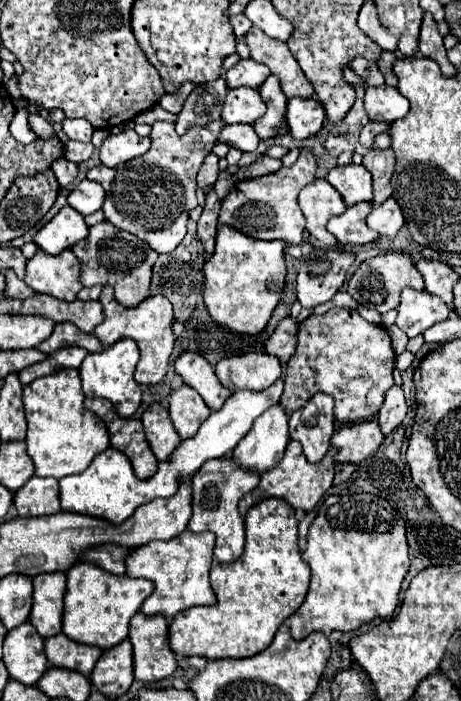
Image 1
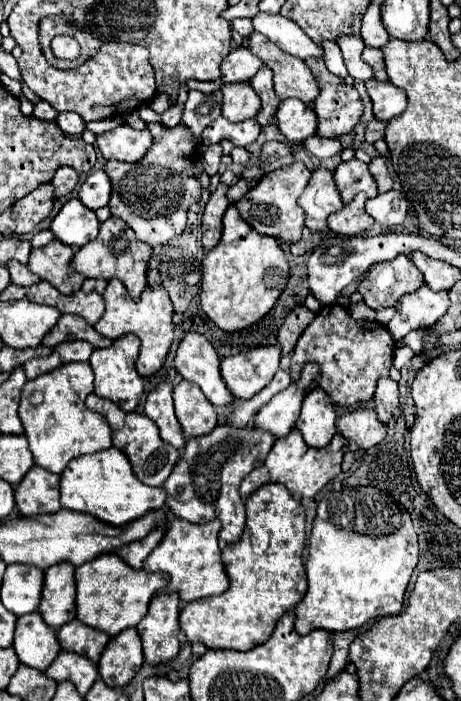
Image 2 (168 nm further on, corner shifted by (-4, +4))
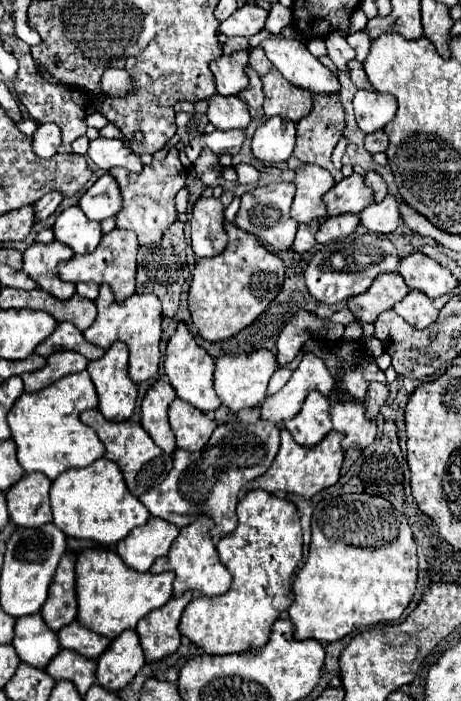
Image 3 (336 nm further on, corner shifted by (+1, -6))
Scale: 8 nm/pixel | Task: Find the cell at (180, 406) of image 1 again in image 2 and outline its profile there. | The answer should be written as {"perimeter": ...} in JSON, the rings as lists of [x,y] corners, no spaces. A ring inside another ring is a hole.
{"perimeter":[[[180,381],[174,387],[174,409],[186,437],[202,437],[218,423],[212,403],[190,381]]]}

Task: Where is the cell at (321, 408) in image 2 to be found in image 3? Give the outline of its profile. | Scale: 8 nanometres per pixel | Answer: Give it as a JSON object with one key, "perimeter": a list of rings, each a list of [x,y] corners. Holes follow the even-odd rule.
{"perimeter":[[[311,391],[301,407],[301,411],[283,421],[285,429],[293,435],[293,439],[305,447],[313,447],[319,443],[333,427],[329,413],[329,399],[319,391]]]}

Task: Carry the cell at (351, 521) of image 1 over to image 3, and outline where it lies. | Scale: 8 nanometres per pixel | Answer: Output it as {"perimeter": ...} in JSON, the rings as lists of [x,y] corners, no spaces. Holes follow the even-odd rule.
{"perimeter":[[[367,493],[327,497],[313,511],[313,537],[309,559],[293,581],[295,599],[289,617],[295,623],[295,639],[317,639],[333,643],[349,633],[379,623],[395,623],[415,595],[417,583],[417,545],[413,541],[407,517],[387,499]]]}

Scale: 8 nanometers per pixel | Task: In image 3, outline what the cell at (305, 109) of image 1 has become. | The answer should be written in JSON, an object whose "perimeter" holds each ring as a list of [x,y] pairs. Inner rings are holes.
{"perimeter":[[[271,117],[257,127],[251,143],[253,157],[267,165],[285,163],[295,147],[295,123],[283,117]]]}

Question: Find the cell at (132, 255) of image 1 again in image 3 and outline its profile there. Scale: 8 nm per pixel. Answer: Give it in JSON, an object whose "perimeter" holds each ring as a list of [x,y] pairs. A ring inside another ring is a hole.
{"perimeter":[[[113,229],[111,233],[105,233],[101,243],[93,253],[85,255],[73,255],[69,261],[59,263],[59,277],[63,281],[93,281],[101,285],[103,281],[111,285],[111,291],[117,301],[125,301],[129,295],[135,293],[135,269],[137,269],[137,239],[133,231],[123,231],[123,229]]]}

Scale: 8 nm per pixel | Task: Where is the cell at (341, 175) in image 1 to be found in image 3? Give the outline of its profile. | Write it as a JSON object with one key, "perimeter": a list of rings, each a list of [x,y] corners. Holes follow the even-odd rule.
{"perimeter":[[[351,175],[337,185],[333,185],[323,203],[327,207],[327,215],[343,215],[343,213],[361,213],[367,205],[373,203],[373,191],[365,187],[361,175]]]}

